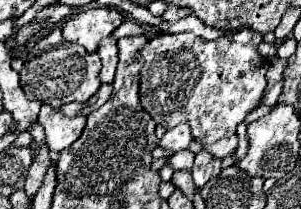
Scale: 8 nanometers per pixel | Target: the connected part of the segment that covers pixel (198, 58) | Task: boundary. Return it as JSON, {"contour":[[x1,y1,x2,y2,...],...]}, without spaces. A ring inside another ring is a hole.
{"contour":[[250,28,238,30,230,36,222,36,212,42,192,36,188,32,160,34,158,38,150,40,142,50,144,58,142,80,140,80,142,108,154,118,156,124,164,124,166,128,188,122,194,140,200,142,204,150,208,150,214,158,230,156,238,148,236,126,246,118,248,112,252,112,260,104,266,88,266,70,270,62,258,54,260,42,262,36]]}

